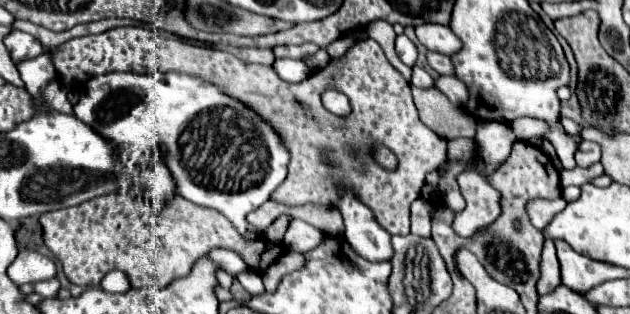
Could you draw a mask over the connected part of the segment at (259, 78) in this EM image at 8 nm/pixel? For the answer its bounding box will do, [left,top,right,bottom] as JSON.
[48,26,446,236]

